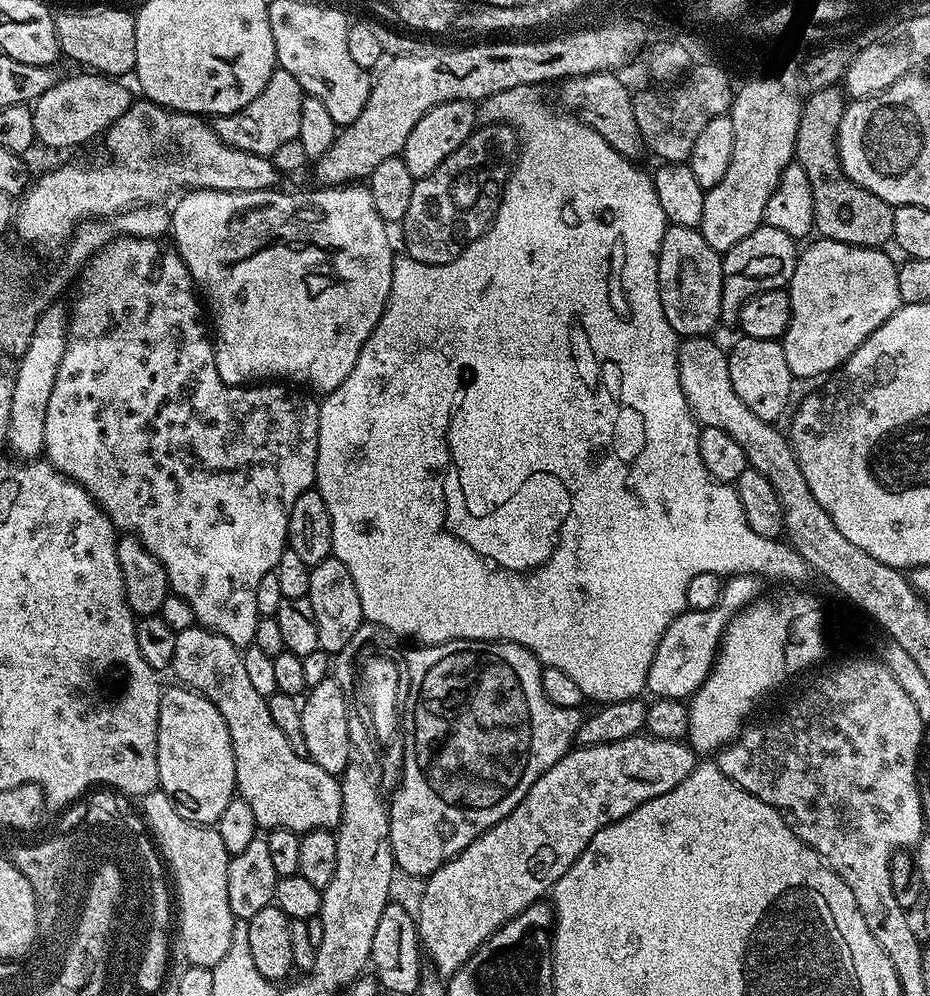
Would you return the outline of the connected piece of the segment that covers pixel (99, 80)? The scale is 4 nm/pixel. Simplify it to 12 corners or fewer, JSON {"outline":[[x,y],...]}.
{"outline":[[65,75],[31,105],[48,148],[97,139],[134,103],[119,79]]}

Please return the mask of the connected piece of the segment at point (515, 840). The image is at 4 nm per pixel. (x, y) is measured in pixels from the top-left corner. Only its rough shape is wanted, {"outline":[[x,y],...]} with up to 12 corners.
{"outline":[[647,734],[573,747],[423,881],[451,978],[598,830],[695,770]]}

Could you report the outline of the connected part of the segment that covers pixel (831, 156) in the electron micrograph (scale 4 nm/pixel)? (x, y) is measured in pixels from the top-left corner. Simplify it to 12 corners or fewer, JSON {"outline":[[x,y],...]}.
{"outline":[[813,91],[794,160],[826,240],[883,249],[893,205],[840,165],[845,93]]}

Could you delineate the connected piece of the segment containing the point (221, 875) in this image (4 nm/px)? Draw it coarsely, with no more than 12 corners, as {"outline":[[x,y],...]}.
{"outline":[[162,791],[139,815],[174,885],[185,961],[212,969],[234,926],[215,827]]}

